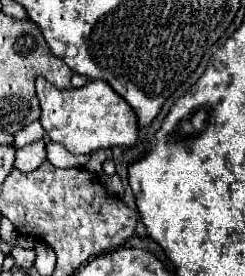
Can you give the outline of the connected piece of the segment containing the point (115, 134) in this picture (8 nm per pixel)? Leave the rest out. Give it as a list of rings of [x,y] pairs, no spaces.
[[[36,80],[42,116],[40,122],[52,142],[62,144],[72,154],[90,154],[100,148],[132,146],[138,140],[138,118],[130,104],[106,82],[90,80],[82,88],[58,90],[48,80]]]

